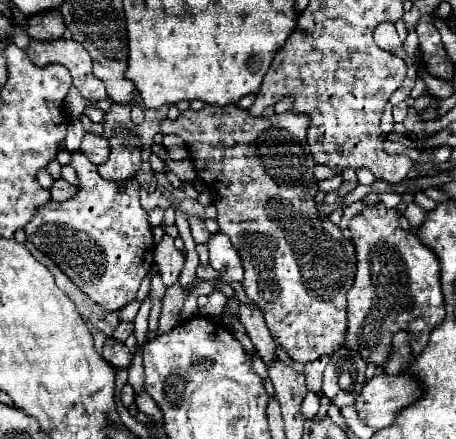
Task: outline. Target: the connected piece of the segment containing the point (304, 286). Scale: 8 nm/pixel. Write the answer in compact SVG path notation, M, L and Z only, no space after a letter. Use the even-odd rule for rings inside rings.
M206 106L204 110L186 110L178 120L164 120L162 132L180 136L194 162L198 178L220 194L218 224L230 238L244 264L244 290L248 298L264 312L272 338L286 350L294 362L312 362L324 354L334 354L346 340L346 294L356 272L354 244L346 240L338 226L320 214L314 202L318 180L314 178L314 160L306 148L306 128L310 118L304 114L272 114L268 118L252 116L238 106Z

